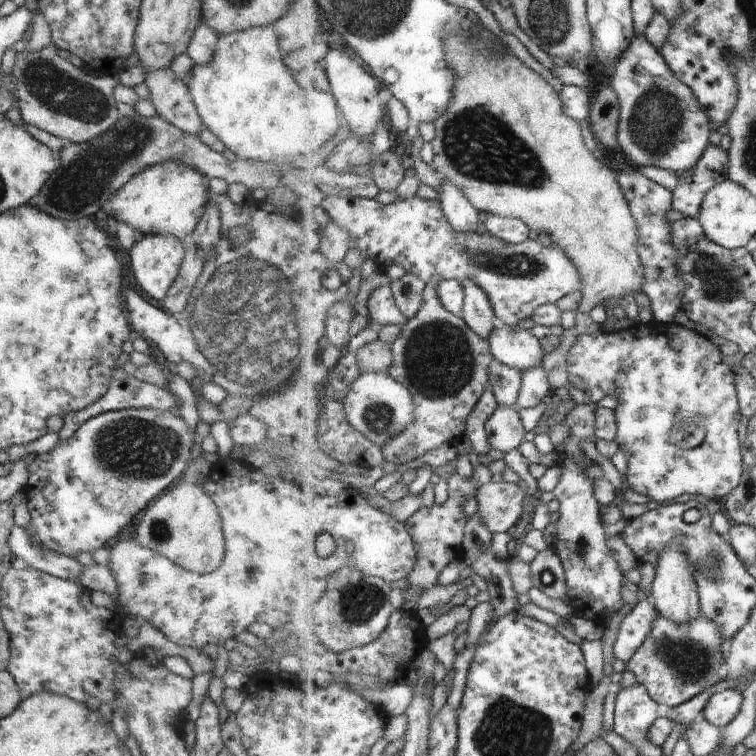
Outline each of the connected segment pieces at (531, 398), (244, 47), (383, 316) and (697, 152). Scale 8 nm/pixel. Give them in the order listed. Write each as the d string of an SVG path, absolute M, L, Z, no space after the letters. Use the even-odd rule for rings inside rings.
M542 362L542 364L536 364L536 366L532 366L530 370L526 370L522 374L524 375L523 386L517 407L519 409L538 407L541 398L553 391L548 370L544 368L544 362Z
M272 25L256 26L218 37L214 56L210 64L191 68L190 80L186 84L192 102L206 128L224 143L239 159L269 162L297 169L309 168L322 162L323 151L334 141L340 127L340 106L333 93L298 86L293 72L282 62L278 48L278 34Z
M390 284L380 286L371 294L367 309L370 310L372 323L376 325L397 324L403 327L408 321L396 302L394 289Z
M646 34L634 38L633 45L616 64L611 83L622 106L619 142L631 161L640 167L674 170L678 176L696 169L711 145L712 118L698 95L678 78L665 55Z

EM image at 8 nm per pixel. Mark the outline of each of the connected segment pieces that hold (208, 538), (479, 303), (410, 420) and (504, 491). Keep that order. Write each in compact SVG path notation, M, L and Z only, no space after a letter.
M177 481L143 512L135 537L140 546L146 546L176 566L199 575L210 574L222 564L225 557L222 519L218 507L203 488Z
M466 278L464 285L467 300L463 317L482 338L488 340L500 324L490 296L480 288L480 284L472 282L472 278Z
M361 373L350 387L350 390L344 393L343 399L348 420L356 427L356 430L368 436L370 440L373 440L381 447L386 446L390 440L394 440L400 434L404 434L417 421L418 405L414 400L413 391L404 386L403 382L398 382L398 379L390 373Z
M491 480L478 490L476 499L479 511L494 532L510 532L524 516L524 500L528 494L518 486L517 482L504 480L496 482Z

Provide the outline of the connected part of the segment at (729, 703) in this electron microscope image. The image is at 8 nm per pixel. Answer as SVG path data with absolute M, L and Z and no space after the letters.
M725 689L714 694L704 710L705 717L720 728L736 721L744 708L745 694L739 689Z

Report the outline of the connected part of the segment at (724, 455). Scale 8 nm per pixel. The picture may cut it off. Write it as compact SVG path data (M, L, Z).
M653 318L649 323L635 324L633 327L618 332L598 329L592 334L581 334L578 338L578 344L570 350L568 370L584 380L587 386L584 391L586 397L592 398L594 403L608 394L616 395L619 400L619 405L616 408L619 435L616 441L619 448L625 450L629 458L629 467L626 473L627 485L638 494L650 496L650 498L660 502L676 500L682 494L691 494L693 497L706 496L706 501L713 501L714 498L720 498L720 500L727 498L742 484L742 478L745 477L745 455L743 454L743 443L740 442L740 424L742 424L743 417L741 398L736 381L737 374L734 374L733 367L722 360L722 355L721 346L714 344L711 338L678 323L661 323L656 318Z

